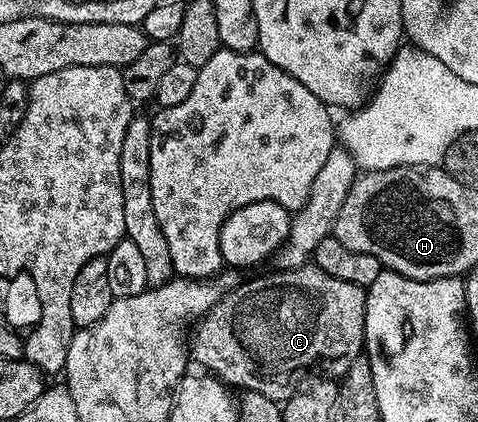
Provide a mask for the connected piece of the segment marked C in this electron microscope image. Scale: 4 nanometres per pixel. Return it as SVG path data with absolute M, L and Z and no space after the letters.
M313 262L299 268L274 270L271 276L258 276L239 288L231 287L216 306L208 309L195 323L198 325L188 344L188 356L202 367L199 369L231 389L264 394L264 398L285 402L311 374L333 374L340 378L354 359L363 355L365 313L366 289L324 274Z

